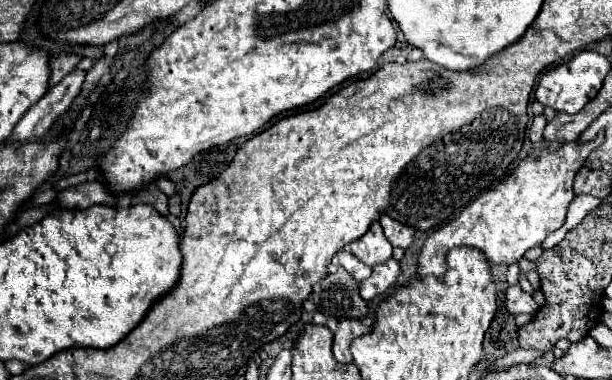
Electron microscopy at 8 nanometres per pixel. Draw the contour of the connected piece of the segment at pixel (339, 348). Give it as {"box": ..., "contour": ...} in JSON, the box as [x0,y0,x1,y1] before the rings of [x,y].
{"box":[334,319,370,363],"contour":[[[344,319],[338,323],[338,329],[334,333],[334,357],[338,363],[350,363],[352,355],[350,355],[350,343],[356,337],[362,337],[364,333],[368,333],[370,327],[362,325],[358,319]]]}

